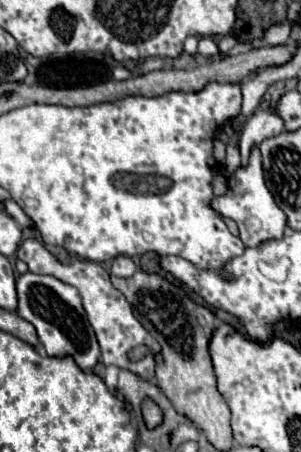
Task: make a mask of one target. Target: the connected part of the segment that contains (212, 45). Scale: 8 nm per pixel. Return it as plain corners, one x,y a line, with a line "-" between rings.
200,37
198,43
198,53
204,57
212,57
218,53
218,43
214,41
214,37

